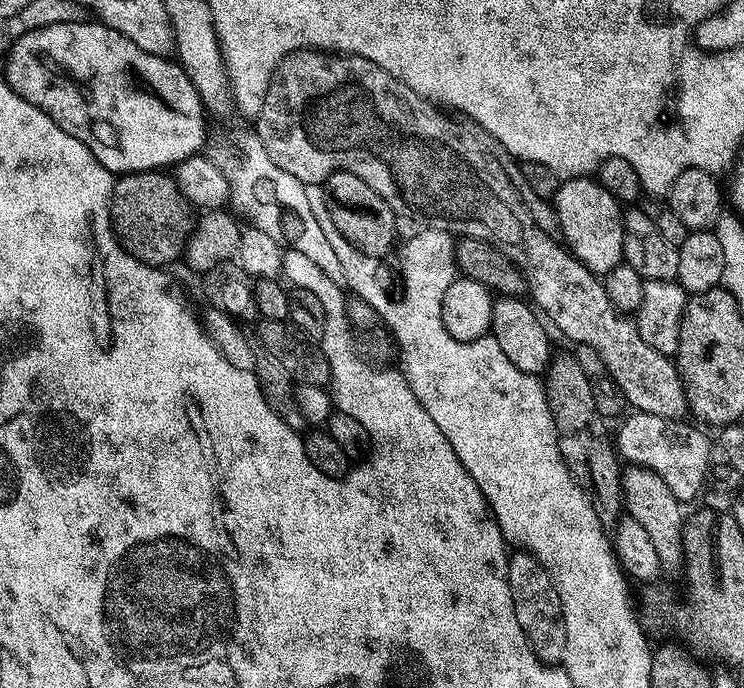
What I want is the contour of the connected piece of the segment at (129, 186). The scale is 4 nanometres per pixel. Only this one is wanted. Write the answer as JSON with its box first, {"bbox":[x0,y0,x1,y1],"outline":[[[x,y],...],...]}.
{"bbox":[110,171,194,266],"outline":[[[167,171],[129,172],[112,186],[110,218],[116,239],[138,262],[169,266],[185,255],[194,227],[194,209]]]}

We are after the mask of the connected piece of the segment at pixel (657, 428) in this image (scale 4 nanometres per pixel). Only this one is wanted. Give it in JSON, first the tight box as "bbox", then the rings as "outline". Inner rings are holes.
{"bbox":[614,411,713,502],"outline":[[[633,411],[632,417],[625,422],[620,428],[620,433],[615,433],[614,443],[618,449],[619,455],[631,465],[641,466],[654,470],[662,478],[662,482],[666,482],[666,486],[670,486],[670,490],[682,502],[692,500],[704,488],[704,480],[709,479],[710,454],[712,453],[713,441],[708,440],[708,436],[695,423],[684,424],[683,419],[667,420],[666,418],[658,418],[658,414],[646,414],[645,412]]]}

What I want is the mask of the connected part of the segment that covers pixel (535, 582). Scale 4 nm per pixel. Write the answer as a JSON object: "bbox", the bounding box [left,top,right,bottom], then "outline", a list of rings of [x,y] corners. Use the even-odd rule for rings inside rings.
{"bbox":[508,551,566,666],"outline":[[[513,551],[508,557],[508,581],[514,598],[514,614],[518,626],[526,634],[534,654],[546,666],[563,665],[566,654],[566,622],[558,590],[550,574],[529,552]]]}

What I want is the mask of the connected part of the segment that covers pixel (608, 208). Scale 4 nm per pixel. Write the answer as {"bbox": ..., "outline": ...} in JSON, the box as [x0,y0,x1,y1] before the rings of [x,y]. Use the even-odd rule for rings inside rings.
{"bbox":[554,178,624,278],"outline":[[[568,178],[560,185],[554,197],[557,220],[560,223],[559,235],[569,252],[588,267],[597,276],[603,278],[614,266],[624,263],[624,212],[621,201],[610,190],[603,188],[596,178]]]}

